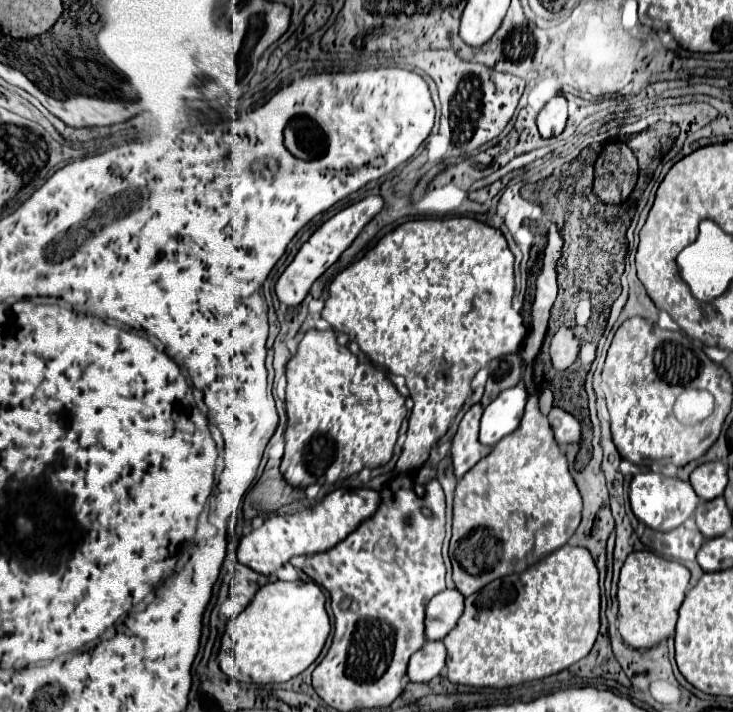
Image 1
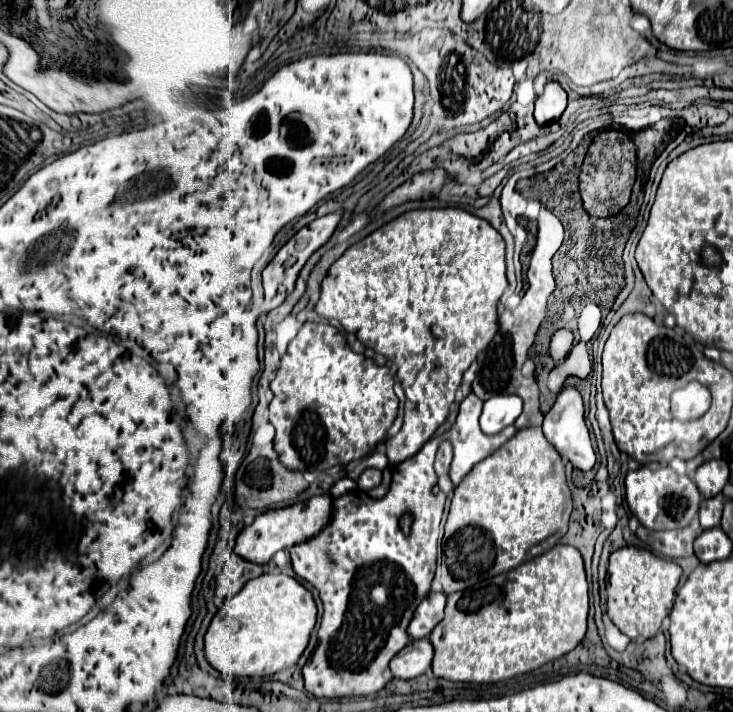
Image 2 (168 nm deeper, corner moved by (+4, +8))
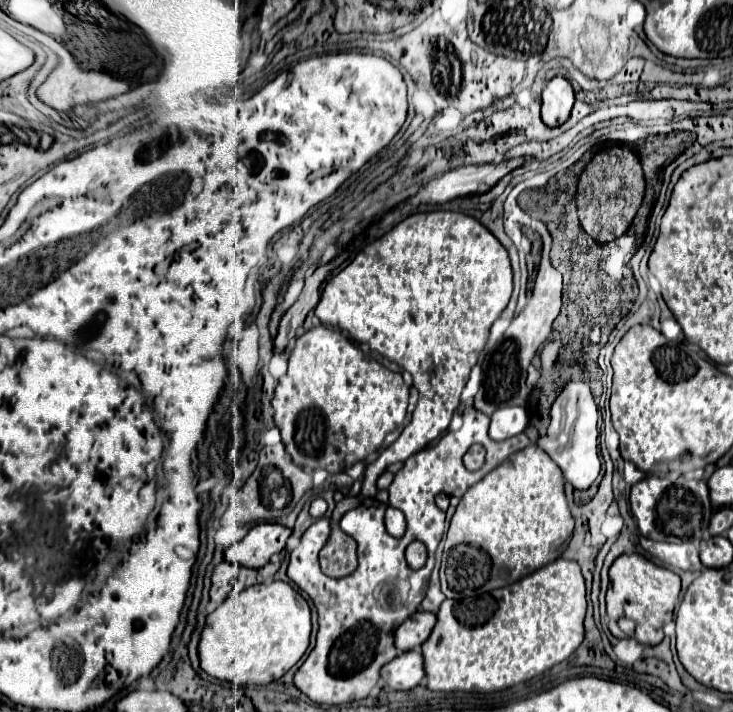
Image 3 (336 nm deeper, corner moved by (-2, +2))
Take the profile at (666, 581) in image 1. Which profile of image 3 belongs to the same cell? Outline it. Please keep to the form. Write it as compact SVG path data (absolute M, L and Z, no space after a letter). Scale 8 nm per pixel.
M629 553L615 559L609 571L609 579L609 631L619 639L631 637L641 645L659 645L663 641L663 625L673 617L673 609L681 591L681 577L665 567L651 563L643 555Z

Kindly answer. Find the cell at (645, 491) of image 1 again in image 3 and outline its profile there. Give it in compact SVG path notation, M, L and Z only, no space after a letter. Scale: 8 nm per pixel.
M647 475L639 483L631 487L631 511L637 519L641 535L653 541L669 541L669 543L683 543L693 539L703 527L709 525L711 519L711 501L705 481L677 477L671 481L669 477L655 477Z

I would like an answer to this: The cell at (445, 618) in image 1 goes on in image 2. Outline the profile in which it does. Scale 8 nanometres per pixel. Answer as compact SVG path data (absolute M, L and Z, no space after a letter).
M429 593L419 607L415 609L415 615L409 623L409 637L411 639L427 639L433 627L443 619L445 609L445 595L443 593Z

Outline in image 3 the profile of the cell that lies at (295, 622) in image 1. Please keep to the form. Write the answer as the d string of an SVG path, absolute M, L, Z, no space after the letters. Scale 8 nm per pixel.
M273 581L231 595L207 615L199 641L201 667L235 685L267 685L281 679L307 651L311 641L311 607L289 583Z

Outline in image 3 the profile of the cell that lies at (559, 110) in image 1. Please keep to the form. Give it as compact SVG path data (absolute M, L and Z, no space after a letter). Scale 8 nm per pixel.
M553 77L541 95L541 119L547 127L563 125L573 109L573 89L567 79Z

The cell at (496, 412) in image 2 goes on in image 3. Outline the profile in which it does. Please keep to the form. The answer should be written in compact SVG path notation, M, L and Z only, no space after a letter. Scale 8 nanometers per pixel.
M501 407L491 415L491 425L489 425L489 437L493 441L503 441L513 435L519 435L529 417L523 407Z

